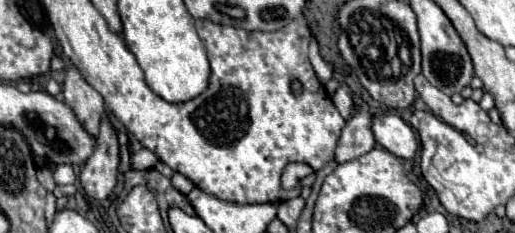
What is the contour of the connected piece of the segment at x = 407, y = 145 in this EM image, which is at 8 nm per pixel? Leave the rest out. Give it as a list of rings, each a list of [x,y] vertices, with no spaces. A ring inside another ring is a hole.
[[[393,113],[373,115],[371,131],[381,147],[385,147],[387,151],[401,159],[413,159],[417,151],[417,139],[413,129],[401,117]]]

